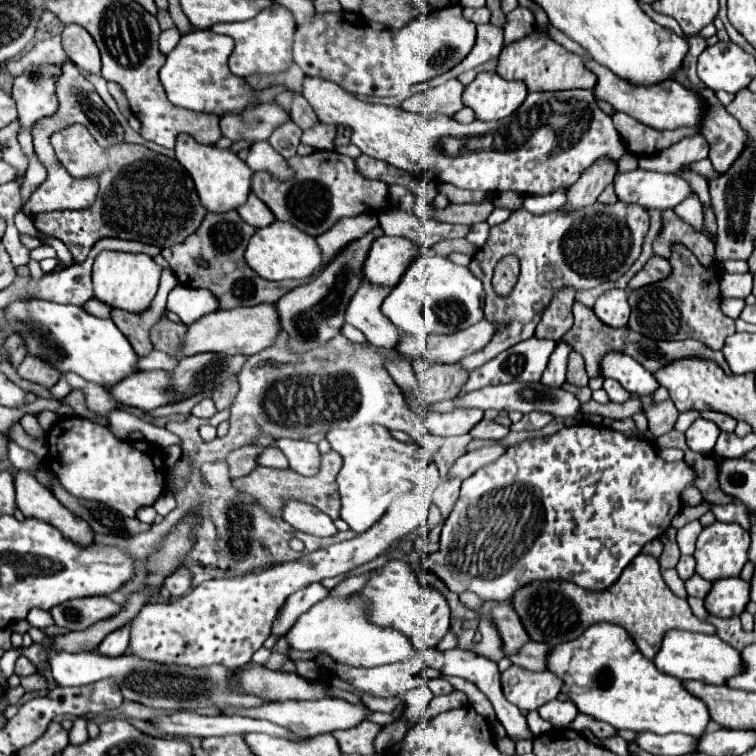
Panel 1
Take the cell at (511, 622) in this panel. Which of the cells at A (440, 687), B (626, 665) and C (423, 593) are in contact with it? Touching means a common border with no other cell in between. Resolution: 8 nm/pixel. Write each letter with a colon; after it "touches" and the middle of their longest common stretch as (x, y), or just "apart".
A: apart
B: apart
C: apart

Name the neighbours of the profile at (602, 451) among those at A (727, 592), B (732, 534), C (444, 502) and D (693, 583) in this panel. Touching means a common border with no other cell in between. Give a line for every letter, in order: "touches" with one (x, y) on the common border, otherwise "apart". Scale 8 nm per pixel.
A: apart
B: apart
C: touches (456, 501)
D: apart

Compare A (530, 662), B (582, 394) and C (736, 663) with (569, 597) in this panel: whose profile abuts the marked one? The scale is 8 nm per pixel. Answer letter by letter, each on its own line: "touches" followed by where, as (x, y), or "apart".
A: touches (541, 641)
B: apart
C: touches (681, 630)

